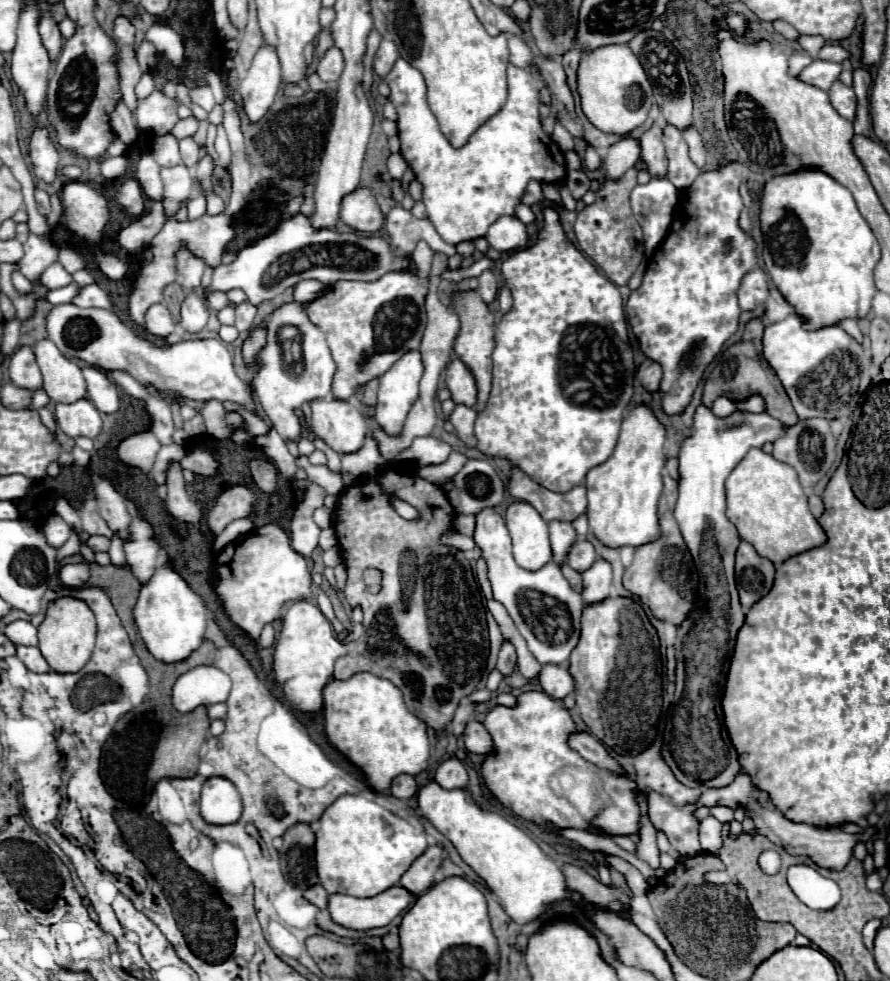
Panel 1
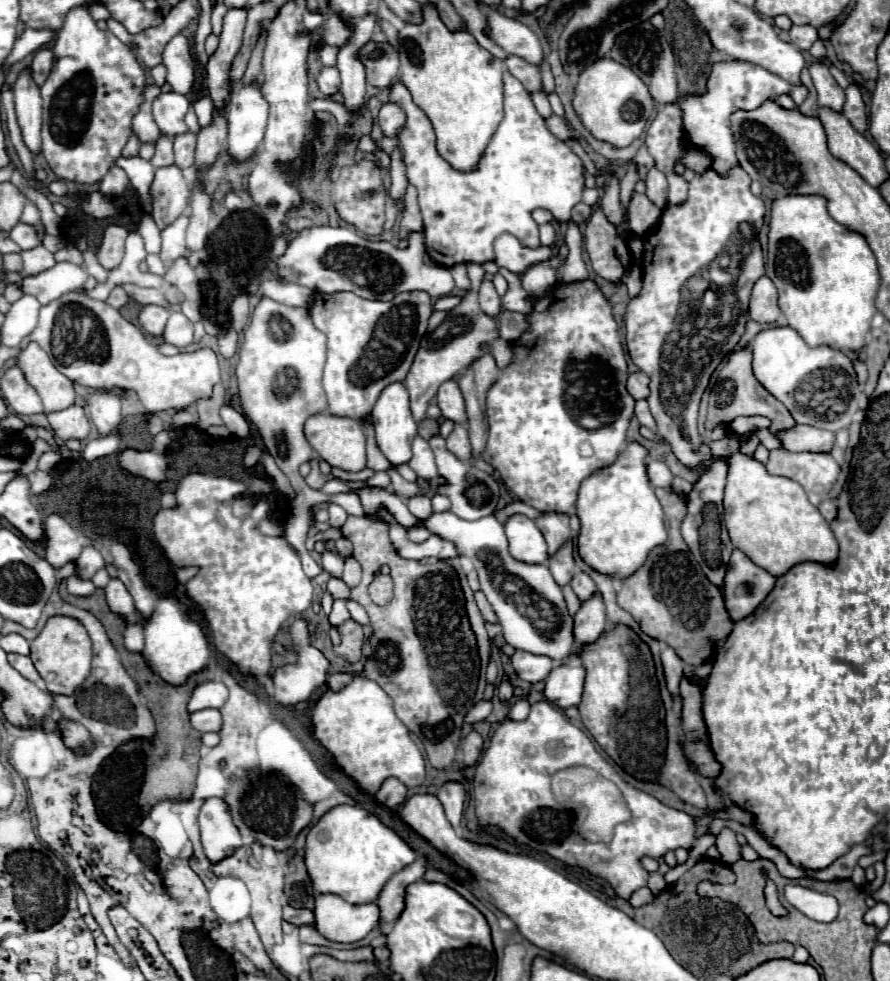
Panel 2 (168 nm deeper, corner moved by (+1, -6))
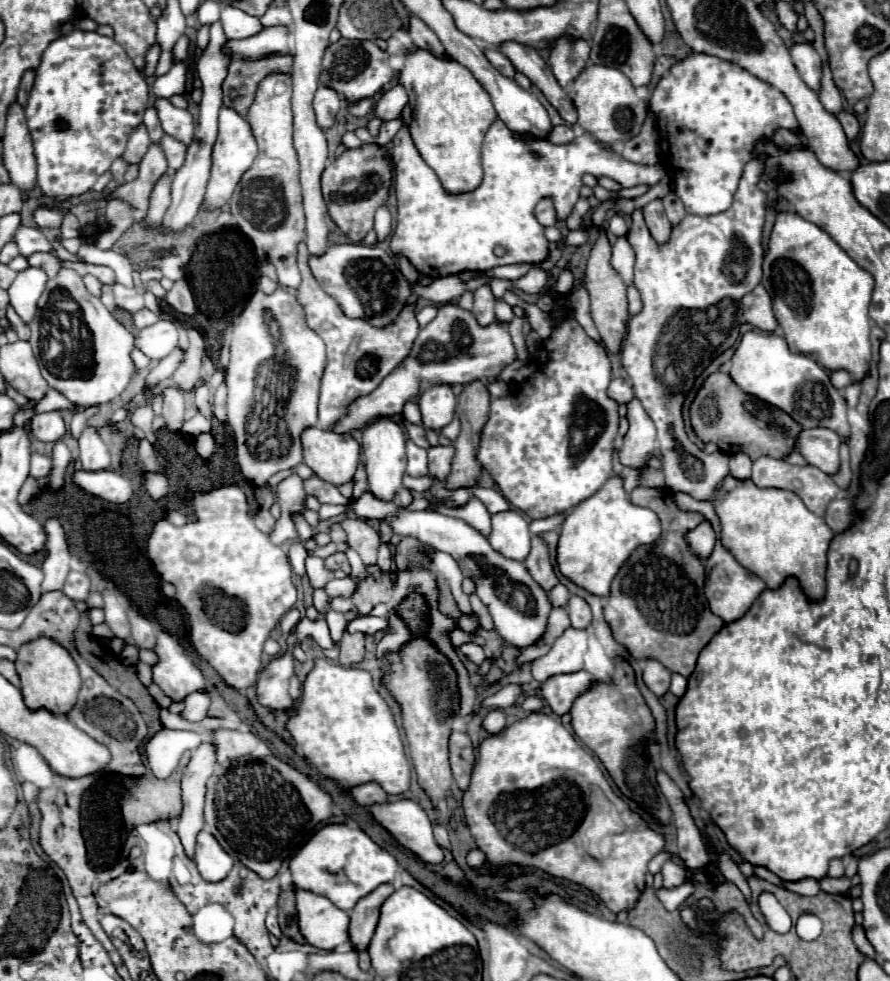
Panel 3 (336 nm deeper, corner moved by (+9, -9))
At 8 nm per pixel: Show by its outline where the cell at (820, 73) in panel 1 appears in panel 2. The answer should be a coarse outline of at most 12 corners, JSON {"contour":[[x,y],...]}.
{"contour":[[715,64],[707,94],[679,98],[687,144],[737,166],[729,114],[809,96],[757,64]]}

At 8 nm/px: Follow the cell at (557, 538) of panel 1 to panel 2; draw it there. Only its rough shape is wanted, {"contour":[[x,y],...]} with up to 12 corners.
{"contour":[[567,540],[547,566],[559,586],[575,574],[573,540]]}

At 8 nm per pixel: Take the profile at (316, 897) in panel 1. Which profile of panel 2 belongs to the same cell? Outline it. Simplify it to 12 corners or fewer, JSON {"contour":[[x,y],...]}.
{"contour":[[283,908],[283,918],[291,924],[313,924],[313,910]]}

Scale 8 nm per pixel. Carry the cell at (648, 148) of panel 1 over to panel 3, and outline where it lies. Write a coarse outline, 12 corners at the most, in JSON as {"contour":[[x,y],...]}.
{"contour":[[663,201],[645,205],[643,215],[653,239],[667,243],[671,223]]}

